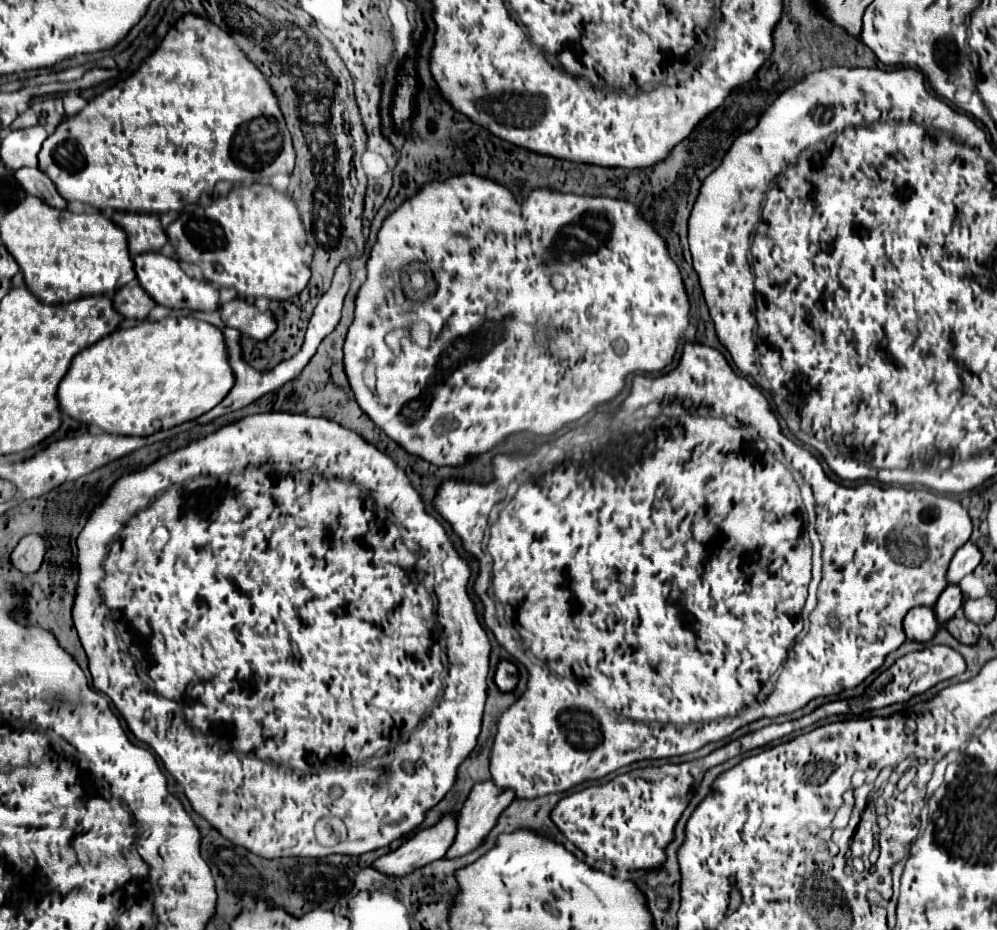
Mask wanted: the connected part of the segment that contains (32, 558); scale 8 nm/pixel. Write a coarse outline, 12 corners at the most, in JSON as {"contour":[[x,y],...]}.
{"contour":[[25,535],[11,561],[23,573],[43,563],[47,539]]}

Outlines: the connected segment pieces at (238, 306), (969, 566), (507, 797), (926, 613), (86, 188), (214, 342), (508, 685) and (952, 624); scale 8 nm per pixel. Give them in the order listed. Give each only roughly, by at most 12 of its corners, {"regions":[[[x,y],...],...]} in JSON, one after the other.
{"regions":[[[243,299],[223,303],[221,321],[255,341],[277,329],[271,311]],[[967,541],[947,569],[947,583],[957,585],[981,561],[975,543]],[[477,783],[463,803],[447,857],[475,849],[513,799],[511,789]],[[931,607],[903,619],[907,641],[931,641],[939,623]],[[181,17],[59,123],[65,201],[167,213],[291,175],[277,99]],[[171,315],[77,353],[61,411],[145,437],[235,377],[221,329]],[[511,661],[497,665],[495,685],[503,693],[517,685],[517,667]],[[965,617],[947,621],[947,631],[965,645],[979,639],[979,627]]]}

